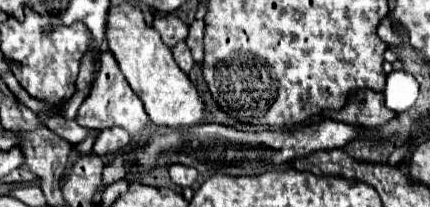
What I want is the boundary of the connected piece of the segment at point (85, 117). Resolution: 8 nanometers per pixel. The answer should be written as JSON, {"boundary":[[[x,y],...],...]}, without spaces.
{"boundary":[[[102,53],[100,57],[102,65],[100,65],[100,73],[96,73],[96,81],[92,85],[90,95],[84,99],[78,115],[76,115],[76,123],[86,127],[86,129],[110,129],[110,127],[122,127],[126,129],[132,137],[136,137],[140,131],[146,129],[146,111],[142,101],[138,99],[136,93],[132,93],[128,81],[124,79],[124,75],[120,73],[114,57],[110,53]]]}

